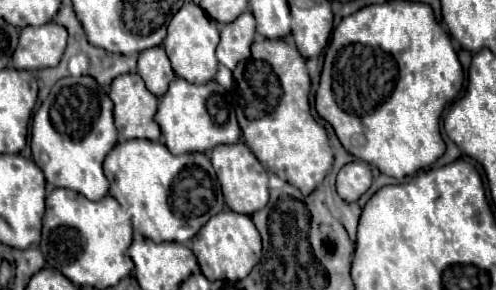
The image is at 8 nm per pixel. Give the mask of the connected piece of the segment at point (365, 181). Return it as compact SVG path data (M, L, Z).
M351 161L337 173L337 193L347 203L357 201L371 187L371 181L371 167L365 161Z

